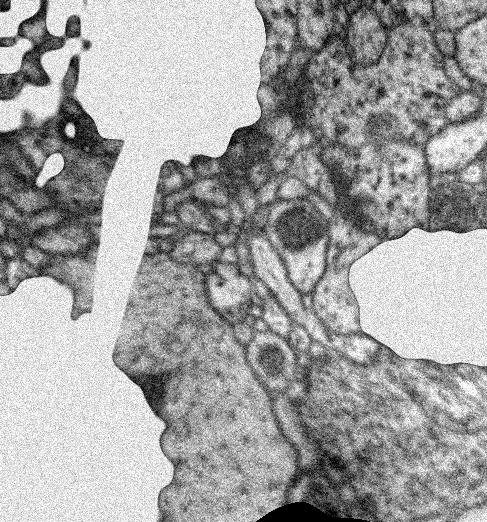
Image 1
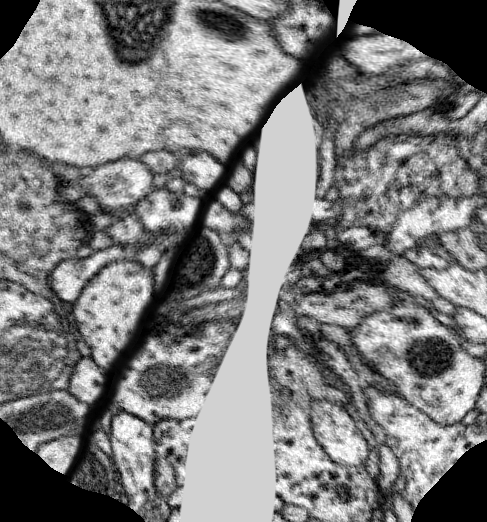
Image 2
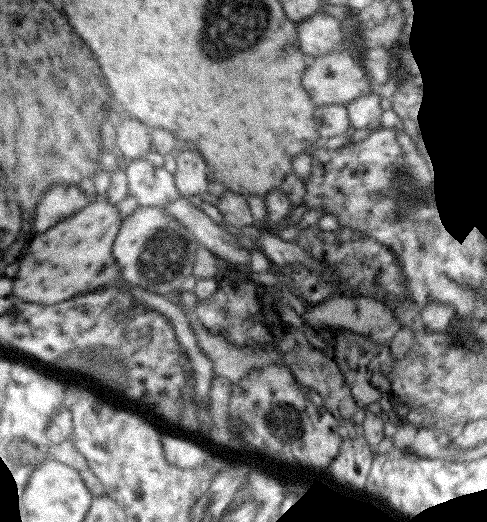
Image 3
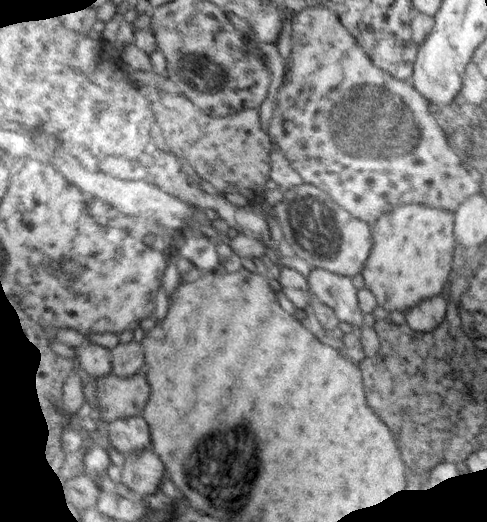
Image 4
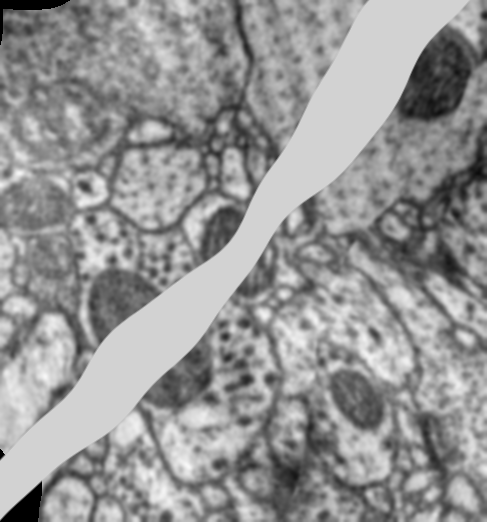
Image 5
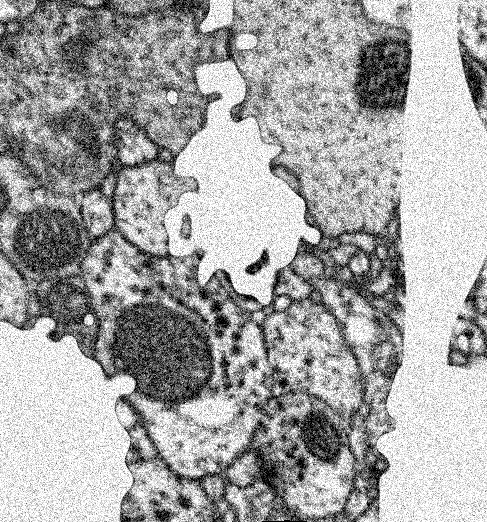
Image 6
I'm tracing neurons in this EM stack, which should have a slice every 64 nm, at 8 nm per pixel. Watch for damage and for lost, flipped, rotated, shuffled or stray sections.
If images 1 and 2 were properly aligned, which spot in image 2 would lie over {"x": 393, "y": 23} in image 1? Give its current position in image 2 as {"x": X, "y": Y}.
{"x": 339, "y": 481}

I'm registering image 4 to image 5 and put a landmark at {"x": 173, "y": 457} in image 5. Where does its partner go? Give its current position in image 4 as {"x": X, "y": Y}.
{"x": 338, "y": 32}

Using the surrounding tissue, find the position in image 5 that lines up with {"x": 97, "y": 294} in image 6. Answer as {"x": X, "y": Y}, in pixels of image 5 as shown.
{"x": 80, "y": 254}

